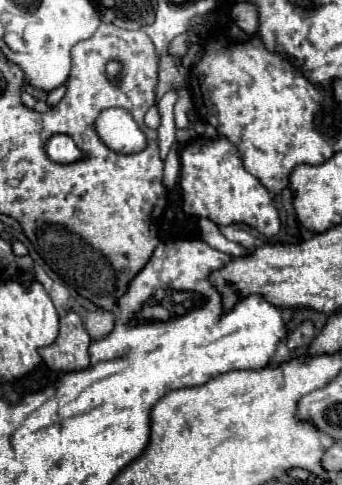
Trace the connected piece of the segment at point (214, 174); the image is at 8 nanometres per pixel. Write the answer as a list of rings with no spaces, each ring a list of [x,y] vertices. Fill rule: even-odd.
[[[225,136],[199,138],[183,148],[179,186],[183,194],[183,210],[187,214],[207,218],[217,226],[247,224],[267,238],[281,230],[281,218],[271,194],[253,174],[243,168],[237,148]]]

